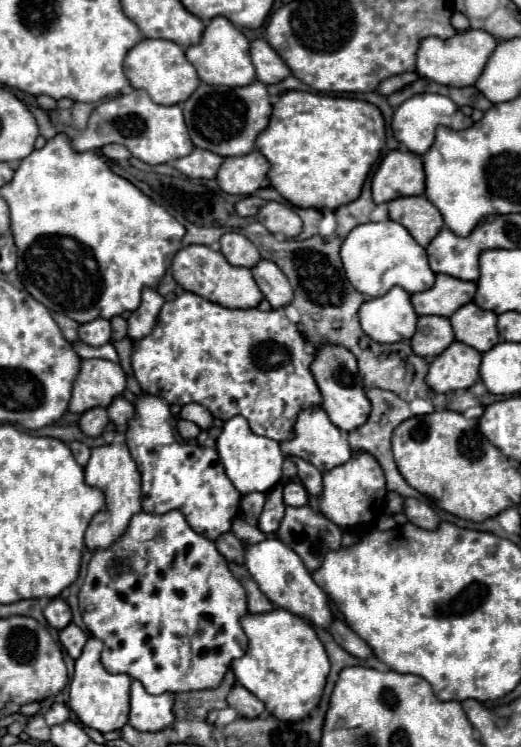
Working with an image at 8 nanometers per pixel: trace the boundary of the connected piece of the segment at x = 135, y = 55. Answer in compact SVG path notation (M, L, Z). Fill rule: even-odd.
M142 39L138 45L134 45L124 59L124 73L134 89L144 89L150 99L160 105L176 105L186 101L186 97L190 97L200 83L196 69L184 55L184 49L166 39Z

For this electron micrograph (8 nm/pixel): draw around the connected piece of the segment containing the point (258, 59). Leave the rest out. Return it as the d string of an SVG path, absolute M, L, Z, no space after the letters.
M254 39L250 43L250 57L256 69L256 79L262 81L264 85L280 83L290 75L290 69L286 67L286 63L264 39Z

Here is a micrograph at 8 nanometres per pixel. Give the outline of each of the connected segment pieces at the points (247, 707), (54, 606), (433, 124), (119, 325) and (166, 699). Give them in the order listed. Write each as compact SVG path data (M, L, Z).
M234 685L232 687L232 691L228 693L228 705L234 707L240 717L248 717L248 719L258 717L264 711L262 701L258 701L258 697L254 697L242 685Z
M56 597L56 599L52 599L52 601L48 603L48 607L44 609L44 617L46 617L48 625L54 627L54 629L58 629L58 631L62 631L62 629L72 621L70 607L68 607L68 603L66 603L64 599L60 599L60 597Z
M422 93L422 95L412 95L410 99L406 99L400 107L394 109L394 117L392 117L392 131L394 131L394 137L406 145L408 151L412 153L418 153L418 155L424 155L430 145L434 143L434 131L438 125L446 125L450 129L466 129L472 125L472 119L464 115L464 121L462 121L462 111L458 109L458 105L444 97L444 95L432 95L432 93Z
M114 317L110 323L112 323L112 341L122 341L126 337L126 321L122 317Z
M132 681L128 723L138 731L162 731L176 721L174 701L176 693L152 695L140 681Z

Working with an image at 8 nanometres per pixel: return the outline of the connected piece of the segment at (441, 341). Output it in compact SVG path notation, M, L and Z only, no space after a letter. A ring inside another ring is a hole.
M418 317L416 333L410 339L412 351L420 357L436 357L454 341L450 321L446 317Z

